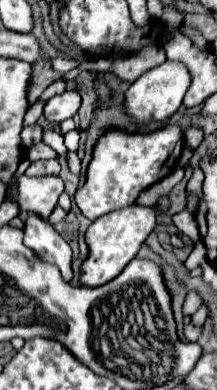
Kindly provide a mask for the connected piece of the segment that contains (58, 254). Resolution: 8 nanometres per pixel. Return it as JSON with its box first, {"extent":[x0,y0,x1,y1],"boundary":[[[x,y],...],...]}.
{"extent":[24,215,72,283],"boundary":[[[28,215],[26,227],[24,227],[24,243],[30,247],[42,261],[52,263],[60,269],[62,279],[70,283],[72,279],[72,249],[70,245],[54,231],[54,227],[40,219],[38,215]]]}

